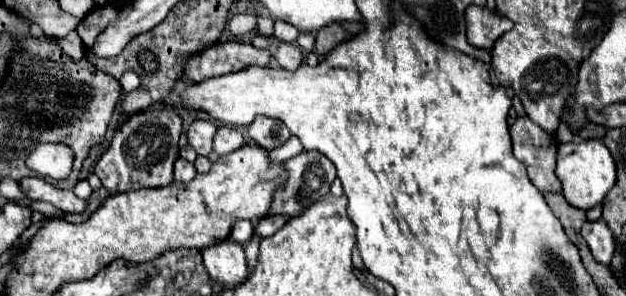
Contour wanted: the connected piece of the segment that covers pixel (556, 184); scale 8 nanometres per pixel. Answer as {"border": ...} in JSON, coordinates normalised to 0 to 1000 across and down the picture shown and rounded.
{"border":[[[827,392],[827,405],[815,426],[821,527],[840,554],[843,595],[859,642],[895,649],[898,615],[888,595],[888,480],[875,466],[847,412],[843,392]]]}

